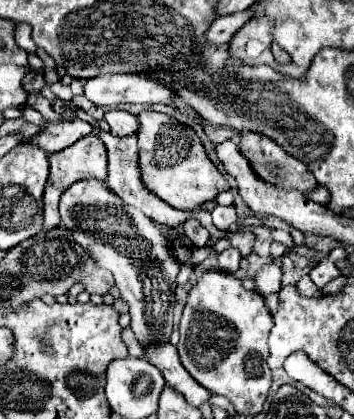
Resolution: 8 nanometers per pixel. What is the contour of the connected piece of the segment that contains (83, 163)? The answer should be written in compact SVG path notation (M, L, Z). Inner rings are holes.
M87 134L81 140L77 140L75 144L71 144L69 148L49 154L49 180L45 184L45 226L43 228L55 228L59 224L59 198L63 194L63 190L67 190L71 184L75 184L77 180L87 180L87 178L97 178L97 180L105 180L107 178L107 152L103 148L103 142L95 136L95 134Z

